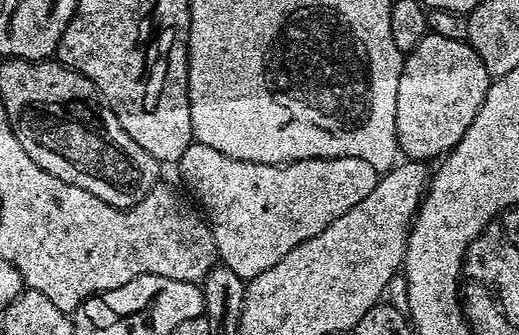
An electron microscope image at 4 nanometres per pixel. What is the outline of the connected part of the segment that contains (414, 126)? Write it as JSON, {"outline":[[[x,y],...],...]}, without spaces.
{"outline":[[[429,33],[405,58],[402,77],[398,81],[396,136],[400,155],[408,161],[436,161],[452,151],[454,145],[462,141],[462,133],[470,129],[470,121],[478,117],[478,109],[482,109],[489,82],[486,65],[482,65],[471,43],[463,38],[451,39]]]}

